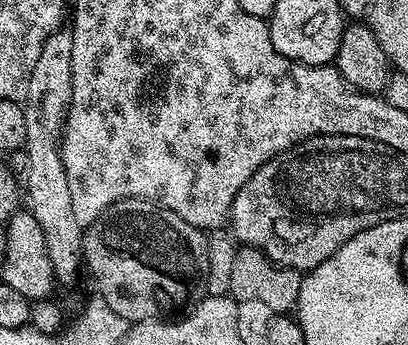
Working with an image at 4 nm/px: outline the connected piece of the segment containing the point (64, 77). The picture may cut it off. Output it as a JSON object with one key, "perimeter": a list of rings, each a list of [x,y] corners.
{"perimeter":[[[58,29],[43,41],[43,49],[39,49],[39,57],[35,61],[35,69],[31,69],[31,81],[27,85],[27,97],[23,100],[27,117],[27,141],[23,148],[25,155],[25,179],[23,175],[23,195],[29,198],[27,210],[39,221],[39,229],[43,229],[43,241],[47,241],[47,257],[51,257],[53,278],[58,284],[73,283],[77,274],[83,271],[81,254],[82,224],[75,217],[75,209],[71,209],[71,188],[67,186],[67,169],[63,169],[61,156],[61,132],[65,129],[65,118],[71,105],[71,45],[73,32],[69,29]]]}

